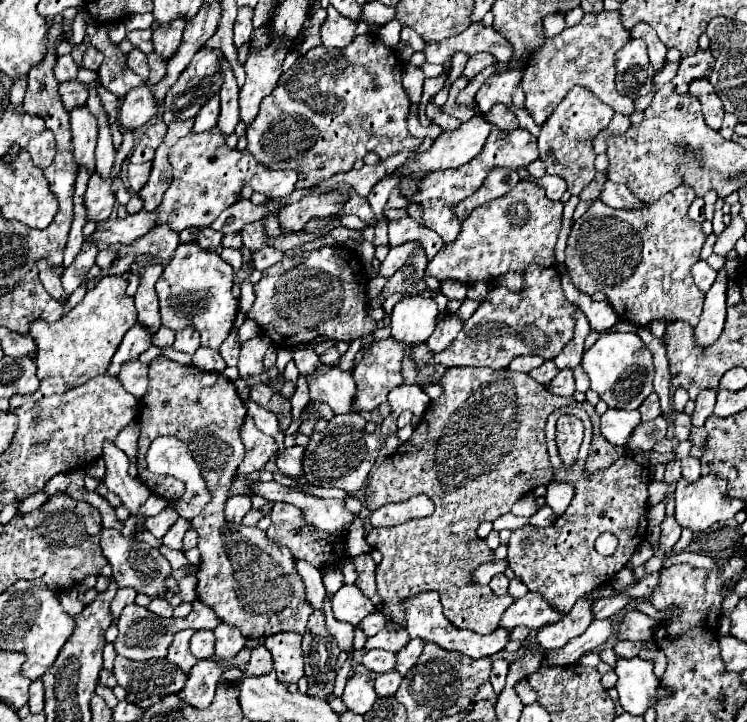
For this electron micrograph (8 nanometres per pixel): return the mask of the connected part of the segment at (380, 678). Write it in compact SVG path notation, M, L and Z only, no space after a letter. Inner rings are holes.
M398 670L382 672L382 674L376 676L376 682L374 682L376 694L378 694L378 696L394 696L394 692L396 692L398 686L400 686L400 682L402 682L402 676L400 676Z

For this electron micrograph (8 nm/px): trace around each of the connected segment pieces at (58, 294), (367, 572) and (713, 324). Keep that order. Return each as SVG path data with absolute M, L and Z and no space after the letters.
M40 260L38 270L40 270L40 280L48 290L48 294L60 302L66 302L66 294L60 284L60 274L64 272L64 266L50 266L46 260Z
M360 554L358 558L354 558L354 564L356 564L356 570L358 570L358 588L376 604L376 608L380 608L380 596L376 592L372 592L372 584L374 582L374 572L376 572L376 564L372 560L370 554Z
M720 270L716 282L706 292L706 302L704 302L700 322L694 328L696 344L702 348L714 344L722 334L724 320L726 320L726 272Z

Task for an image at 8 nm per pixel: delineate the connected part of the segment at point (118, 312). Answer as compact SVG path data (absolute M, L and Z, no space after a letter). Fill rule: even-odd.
M104 276L94 284L94 288L86 290L86 296L80 304L76 304L58 322L30 322L30 336L38 348L36 366L40 380L62 376L68 388L76 388L106 372L124 332L136 324L134 298L126 296L126 286L128 284L124 278Z

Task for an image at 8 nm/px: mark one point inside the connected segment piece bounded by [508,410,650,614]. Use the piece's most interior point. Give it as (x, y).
(560, 562)

